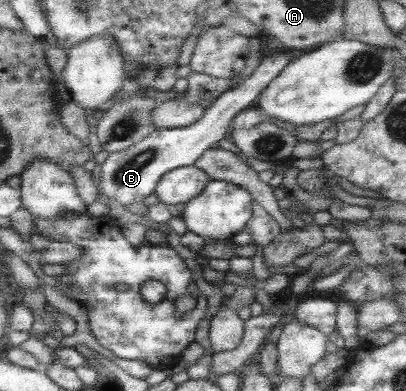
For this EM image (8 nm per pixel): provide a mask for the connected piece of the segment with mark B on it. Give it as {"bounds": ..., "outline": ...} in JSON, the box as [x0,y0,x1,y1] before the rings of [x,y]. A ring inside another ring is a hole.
{"bounds":[97,51,292,208],"outline":[[[284,51],[267,52],[257,71],[254,71],[242,84],[229,89],[216,101],[213,101],[212,105],[205,109],[200,120],[180,128],[156,128],[144,139],[131,145],[130,148],[109,153],[102,163],[100,181],[97,185],[97,191],[101,198],[110,197],[116,201],[115,203],[120,203],[125,208],[130,203],[138,203],[138,201],[143,201],[152,195],[158,186],[158,181],[168,171],[190,165],[194,166],[196,159],[204,151],[208,151],[214,147],[216,142],[228,135],[232,129],[231,122],[238,113],[255,106],[264,89],[286,69],[292,59],[289,53],[284,53]]]}

